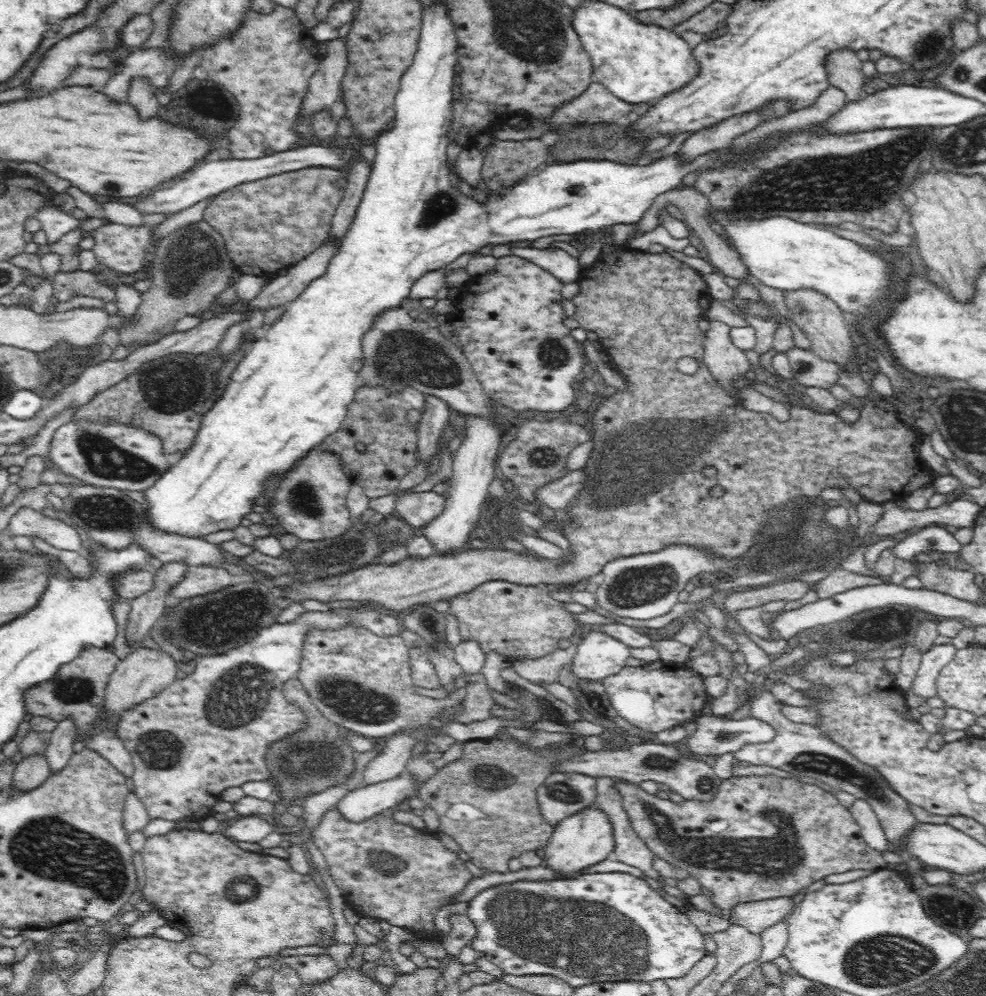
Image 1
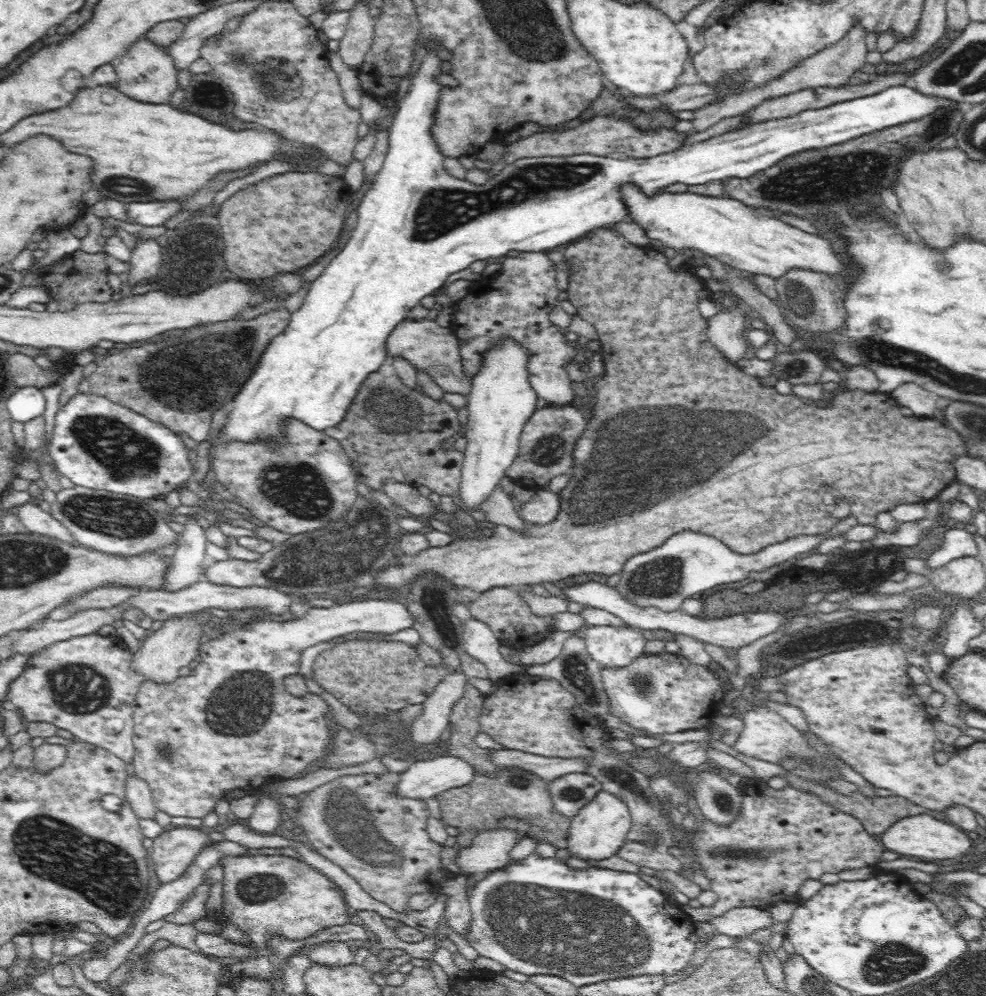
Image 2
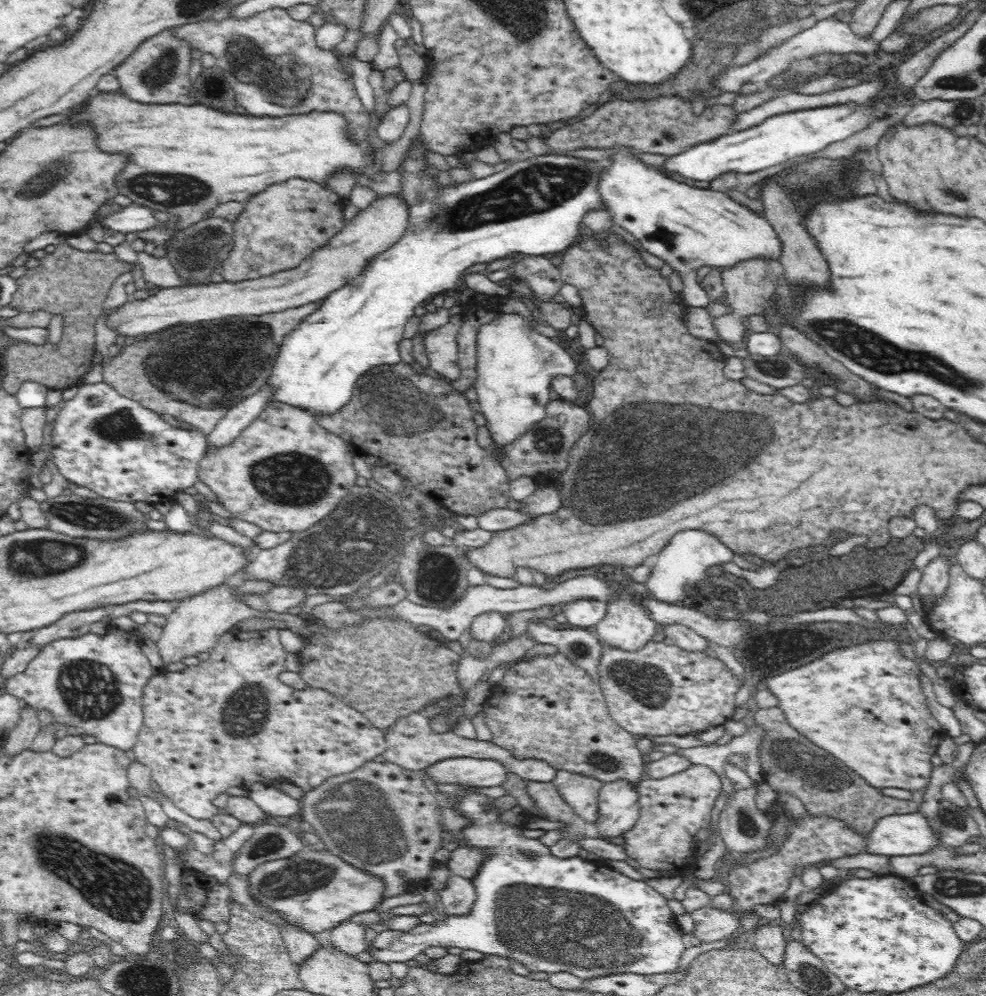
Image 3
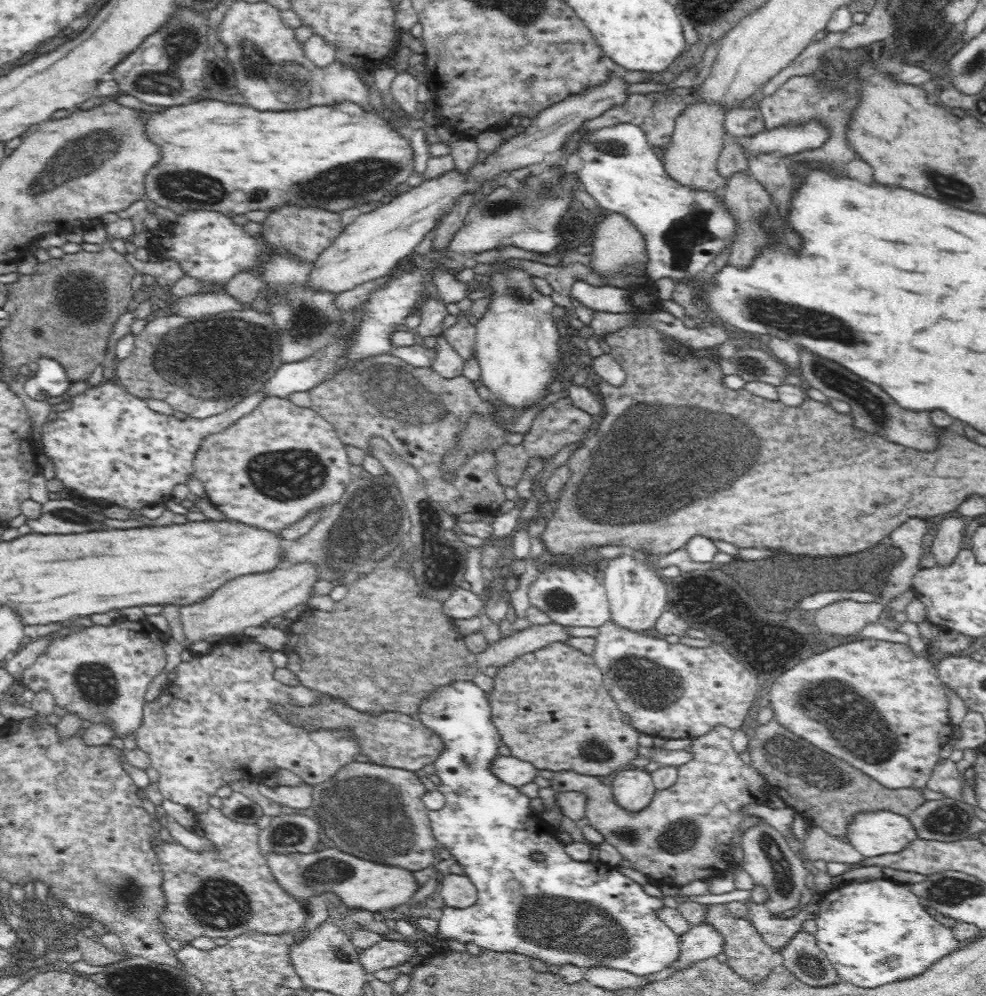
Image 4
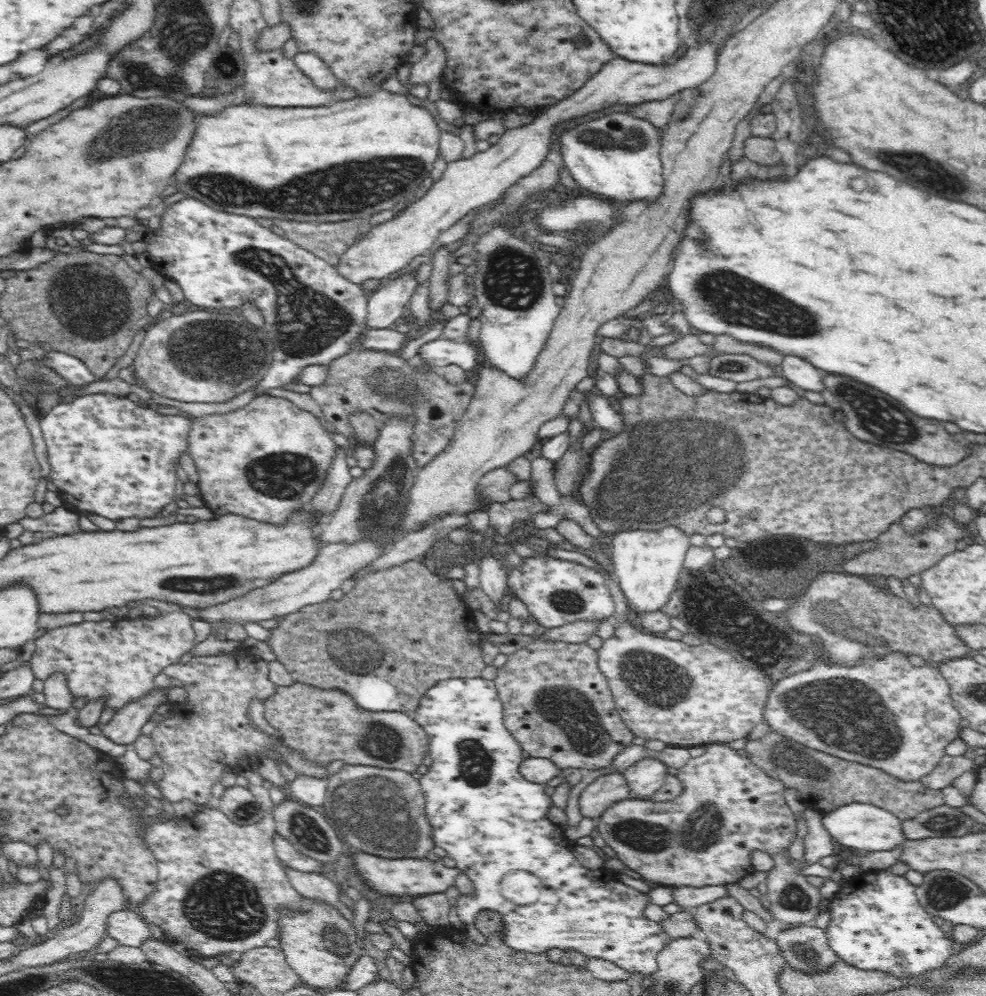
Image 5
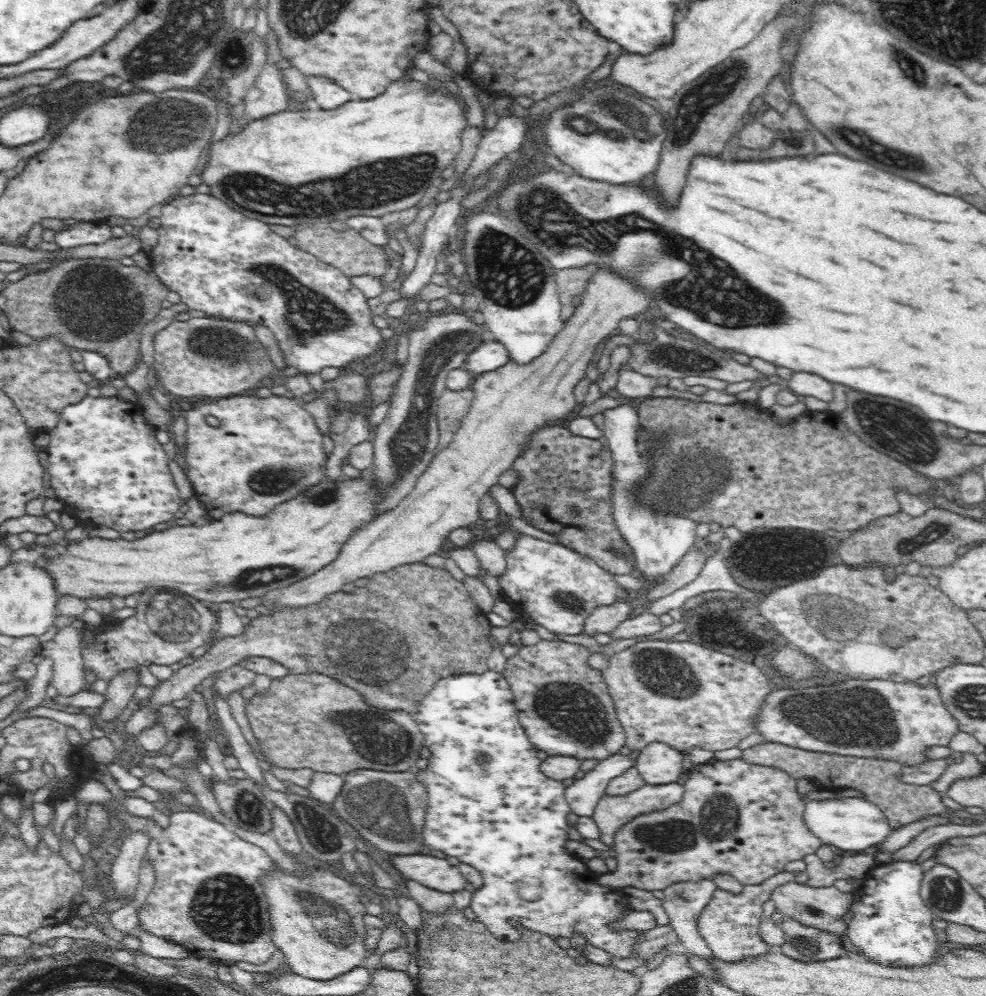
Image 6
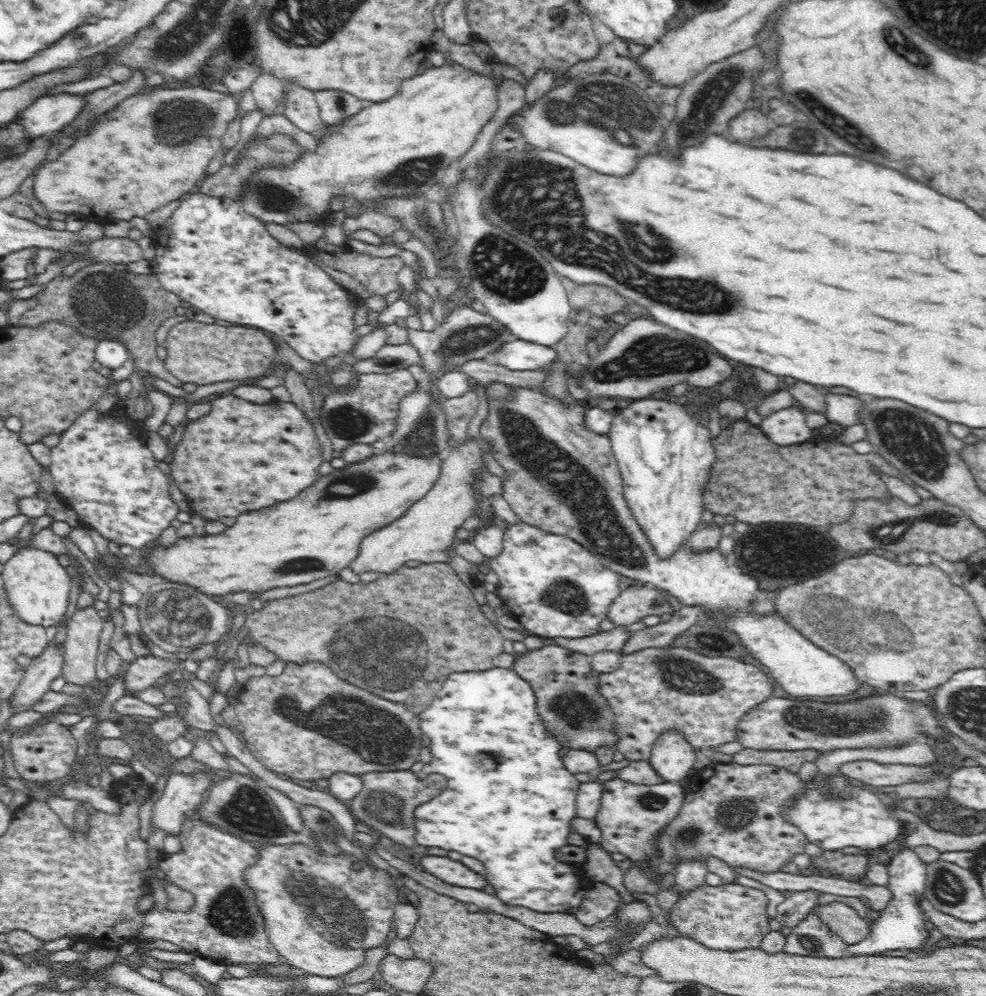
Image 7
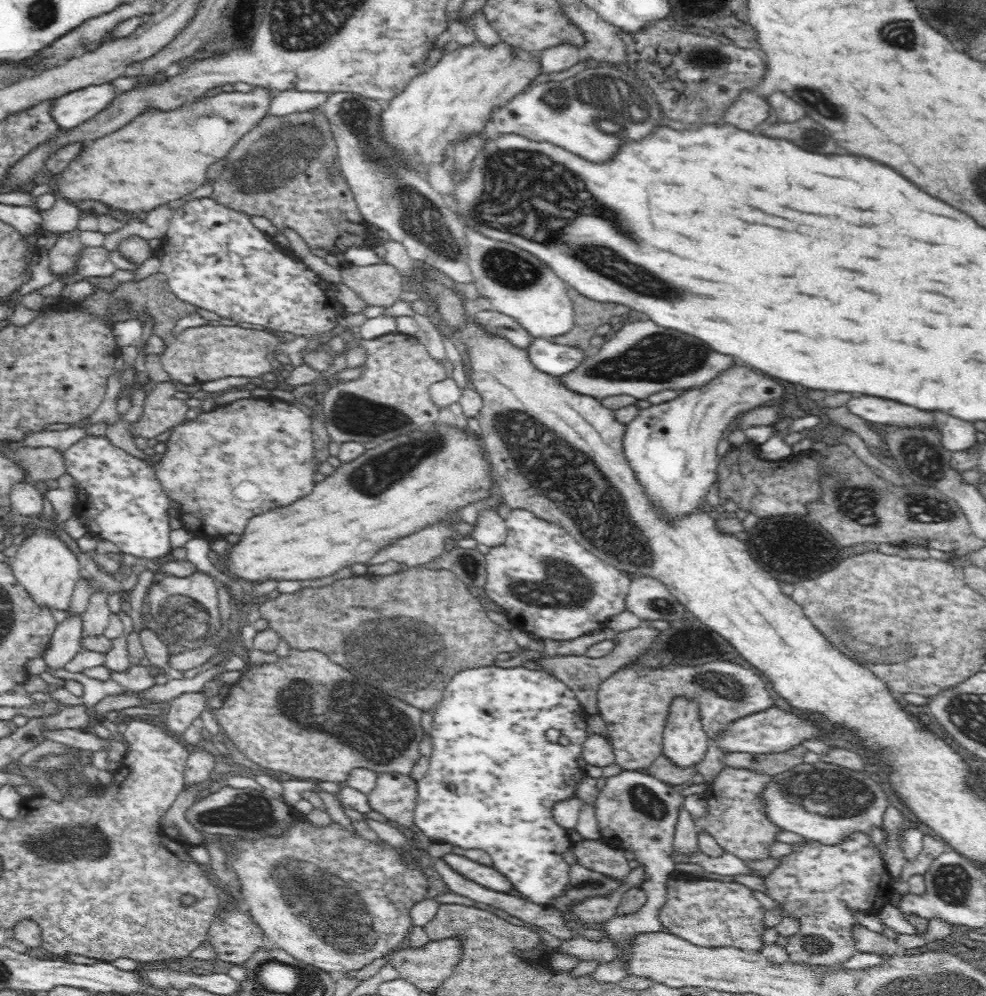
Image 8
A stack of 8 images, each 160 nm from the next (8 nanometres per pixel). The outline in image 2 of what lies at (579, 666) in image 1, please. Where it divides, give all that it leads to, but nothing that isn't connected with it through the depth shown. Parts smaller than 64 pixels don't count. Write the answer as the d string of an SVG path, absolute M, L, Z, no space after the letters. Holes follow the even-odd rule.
M625 624L620 626L591 626L590 628L584 626L578 633L586 643L588 652L592 658L604 666L628 666L635 658L638 658L644 653L644 646L648 639L644 637L643 630L638 627L632 627Z

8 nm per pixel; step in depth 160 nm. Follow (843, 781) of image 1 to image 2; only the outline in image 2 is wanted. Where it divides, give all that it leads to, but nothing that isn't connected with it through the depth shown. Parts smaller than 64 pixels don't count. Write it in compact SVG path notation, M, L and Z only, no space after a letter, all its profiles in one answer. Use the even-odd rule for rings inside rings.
M760 707L749 710L743 716L743 729L738 740L732 745L738 754L766 760L766 762L776 763L784 756L793 756L794 758L804 758L808 761L815 761L817 764L833 766L832 761L819 755L818 751L813 750L806 741L804 733L798 731L784 717L781 717L773 709Z

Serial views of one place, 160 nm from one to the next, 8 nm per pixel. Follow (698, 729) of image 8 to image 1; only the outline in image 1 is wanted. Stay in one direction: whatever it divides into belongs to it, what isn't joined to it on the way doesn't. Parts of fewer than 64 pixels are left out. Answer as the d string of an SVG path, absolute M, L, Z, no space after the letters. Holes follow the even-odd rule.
M594 804L578 814L572 814L564 818L555 830L544 850L544 860L548 866L552 866L556 872L562 874L562 878L570 878L582 868L588 868L590 864L598 864L613 857L616 840L614 839L614 825L610 817L599 806Z

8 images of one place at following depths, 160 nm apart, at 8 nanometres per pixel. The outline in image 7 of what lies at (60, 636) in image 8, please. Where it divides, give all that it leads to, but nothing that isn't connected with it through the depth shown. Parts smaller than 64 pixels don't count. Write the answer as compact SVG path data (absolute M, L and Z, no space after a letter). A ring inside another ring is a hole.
M50 640L40 656L33 658L25 670L21 683L13 694L11 704L13 714L28 710L40 700L42 694L50 693L50 683L61 676L65 648L63 642Z

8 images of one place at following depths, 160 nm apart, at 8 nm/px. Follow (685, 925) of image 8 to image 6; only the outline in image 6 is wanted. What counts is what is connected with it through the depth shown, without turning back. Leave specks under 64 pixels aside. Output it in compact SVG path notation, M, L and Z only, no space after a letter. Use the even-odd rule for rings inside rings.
M784 871L761 884L744 886L739 894L721 889L714 892L710 903L697 916L697 927L700 936L706 941L716 959L728 964L740 963L773 950L759 933L759 926L764 918L762 908L765 902L771 900L772 892L788 882L794 883L794 873Z

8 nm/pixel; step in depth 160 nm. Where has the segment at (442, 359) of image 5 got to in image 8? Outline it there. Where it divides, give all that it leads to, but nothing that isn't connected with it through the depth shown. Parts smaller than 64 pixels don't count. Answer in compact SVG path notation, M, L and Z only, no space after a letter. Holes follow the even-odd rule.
M543 338L534 339L526 350L536 368L558 378L574 372L591 355L584 348L562 346Z

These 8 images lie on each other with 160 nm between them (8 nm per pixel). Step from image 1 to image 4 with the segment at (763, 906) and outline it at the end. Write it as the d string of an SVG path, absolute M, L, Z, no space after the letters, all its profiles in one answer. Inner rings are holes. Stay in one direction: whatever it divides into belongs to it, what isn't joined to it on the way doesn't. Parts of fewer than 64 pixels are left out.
M708 922L691 927L688 932L679 937L680 956L669 968L680 969L680 971L688 970L697 962L721 956L724 939L720 932Z

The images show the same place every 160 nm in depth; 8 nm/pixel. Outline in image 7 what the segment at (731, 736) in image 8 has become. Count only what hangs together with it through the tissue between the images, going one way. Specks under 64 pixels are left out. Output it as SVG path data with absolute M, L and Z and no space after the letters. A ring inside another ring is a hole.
M884 694L884 696L876 696L876 698L864 698L864 700L848 700L848 702L816 702L816 700L802 700L802 697L792 697L792 700L786 700L786 698L767 698L764 702L757 704L754 709L752 709L746 716L742 718L742 721L739 723L738 730L736 732L736 741L740 742L742 746L754 749L754 750L765 750L765 751L796 751L796 750L806 750L812 749L819 752L824 752L824 750L834 750L834 748L868 748L874 747L877 749L886 749L887 747L895 748L899 747L900 744L906 744L916 738L916 734L928 734L932 738L942 738L946 732L944 728L940 726L942 720L936 718L936 714L924 706L922 702L908 702L904 698L898 698L898 696L892 696L892 694Z

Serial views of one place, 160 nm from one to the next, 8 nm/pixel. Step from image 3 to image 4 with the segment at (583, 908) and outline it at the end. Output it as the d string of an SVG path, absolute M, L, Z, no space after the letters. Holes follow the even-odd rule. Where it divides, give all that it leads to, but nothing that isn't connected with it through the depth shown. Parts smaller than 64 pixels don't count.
M472 679L468 682L454 682L450 686L440 686L436 688L428 698L424 698L424 702L420 704L420 714L416 715L420 721L424 723L424 728L428 728L436 735L440 735L444 741L444 750L440 752L439 756L434 762L434 774L440 778L440 784L437 784L438 790L444 795L445 805L440 810L429 810L429 819L432 822L433 837L436 838L438 846L442 846L458 861L458 864L464 869L466 875L477 889L477 902L475 905L456 908L444 907L442 918L439 920L439 931L437 936L432 935L432 938L420 938L421 940L433 944L437 940L460 940L460 942L474 942L482 949L493 950L496 952L509 952L524 954L526 957L532 959L542 960L548 965L563 966L566 964L574 964L578 967L589 968L594 966L610 967L618 970L624 970L637 976L648 976L657 972L661 972L669 968L676 962L680 956L680 937L660 919L658 911L664 907L661 898L654 898L648 896L642 889L642 886L630 879L624 874L617 872L615 868L610 868L608 865L601 862L577 862L567 856L565 846L558 841L556 836L556 829L547 825L545 821L536 814L536 811L530 807L532 798L520 791L519 787L512 786L502 782L491 769L491 764L496 757L499 757L498 742L500 741L500 734L493 724L491 717L491 704L487 699L487 693L481 687L478 687ZM535 853L544 855L544 860L538 861L533 859ZM520 882L522 888L520 890L513 890L514 884ZM384 940L360 954L360 963L365 974L371 975L384 970L392 970L401 963L409 962L410 957L417 954L412 944L404 944L398 940Z

